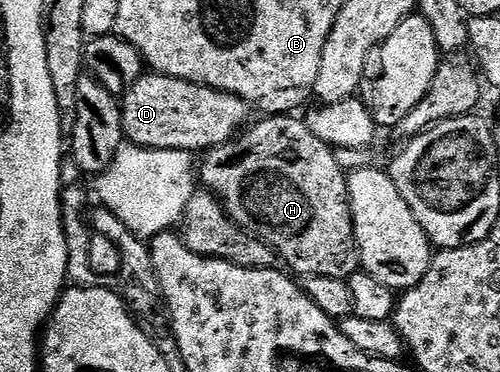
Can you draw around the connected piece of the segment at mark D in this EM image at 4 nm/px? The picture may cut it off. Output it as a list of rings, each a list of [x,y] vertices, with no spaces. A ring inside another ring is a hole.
[[[153,72],[143,73],[129,92],[121,95],[120,105],[125,141],[149,150],[214,150],[237,138],[248,122],[248,103],[243,98]]]

